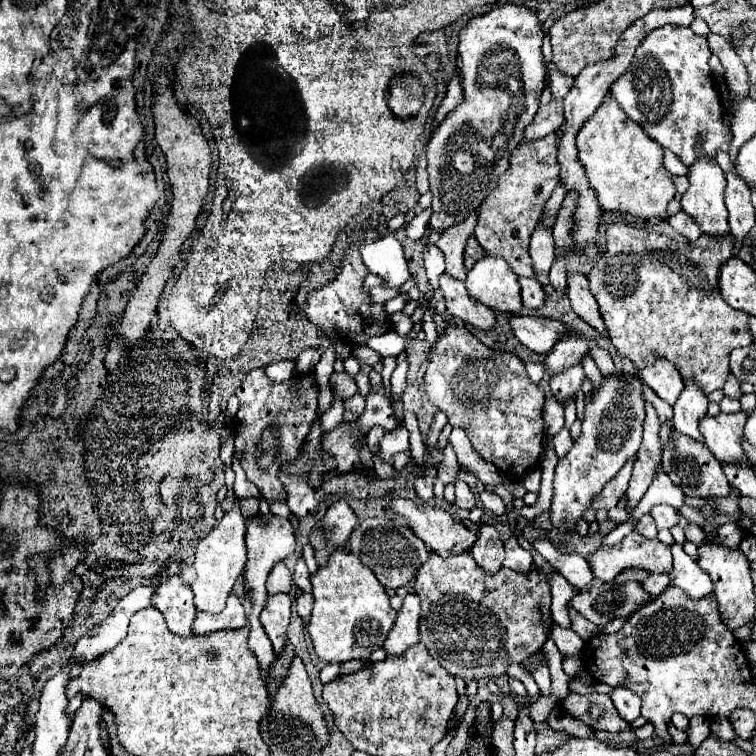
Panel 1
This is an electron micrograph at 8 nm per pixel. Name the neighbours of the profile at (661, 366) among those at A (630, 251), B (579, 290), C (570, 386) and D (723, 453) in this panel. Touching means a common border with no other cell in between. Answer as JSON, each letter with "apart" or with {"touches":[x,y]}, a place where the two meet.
{"A":{"touches":[667,361]},"B":"apart","C":"apart","D":"apart"}

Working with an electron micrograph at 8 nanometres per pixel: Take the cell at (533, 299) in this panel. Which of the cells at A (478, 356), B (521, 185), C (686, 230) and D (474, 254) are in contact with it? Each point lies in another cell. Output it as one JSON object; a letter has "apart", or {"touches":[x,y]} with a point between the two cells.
{"A":"apart","B":{"touches":[526,276]},"C":"apart","D":"apart"}

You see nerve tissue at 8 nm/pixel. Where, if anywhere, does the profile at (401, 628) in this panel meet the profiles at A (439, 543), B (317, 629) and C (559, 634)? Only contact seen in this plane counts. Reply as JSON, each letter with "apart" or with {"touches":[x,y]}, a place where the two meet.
{"A":"apart","B":{"touches":[389,630]},"C":"apart"}

